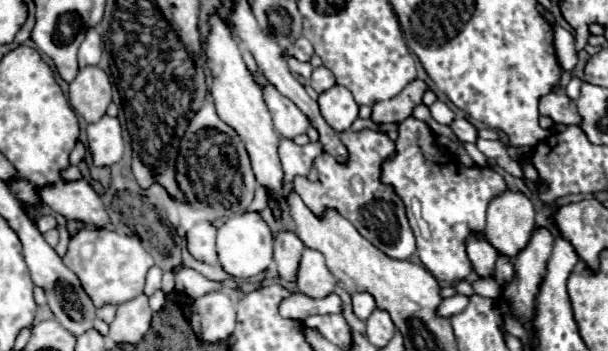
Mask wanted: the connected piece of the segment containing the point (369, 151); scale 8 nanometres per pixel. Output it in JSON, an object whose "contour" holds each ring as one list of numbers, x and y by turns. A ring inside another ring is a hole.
{"contour":[[345,130,341,132,341,142,349,150,349,160,341,164,339,160,333,160,329,152,321,152,313,162,319,180,295,180,295,190,315,214,321,214,325,208,337,208,375,248,389,258,409,260,415,254,415,236,405,216,405,204,389,184,381,184,381,164,395,156,395,140,385,132]]}

